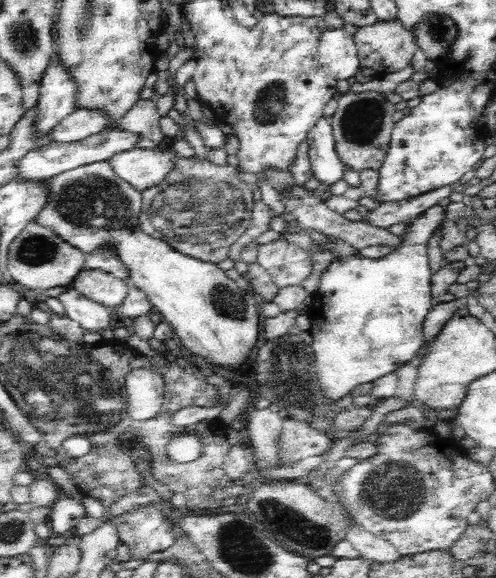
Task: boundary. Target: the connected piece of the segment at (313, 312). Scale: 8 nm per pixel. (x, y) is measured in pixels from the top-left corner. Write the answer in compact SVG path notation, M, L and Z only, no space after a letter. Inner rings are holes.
M441 203L434 204L401 234L404 246L399 251L390 252L380 260L370 260L359 255L334 258L322 275L319 289L313 293L304 312L310 318L311 327L308 332L313 336L311 347L315 356L316 383L325 410L351 395L355 387L396 373L397 369L411 361L423 346L423 321L433 307L430 294L433 273L429 268L426 244L443 219L445 210L441 208Z

